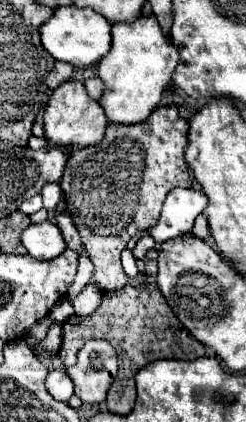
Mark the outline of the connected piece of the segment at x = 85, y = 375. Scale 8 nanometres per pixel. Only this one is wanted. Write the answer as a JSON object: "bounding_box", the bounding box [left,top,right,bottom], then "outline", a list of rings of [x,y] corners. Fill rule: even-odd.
{"bounding_box":[67,341,117,405],"outline":[[[87,341],[77,353],[77,363],[67,367],[67,375],[75,385],[75,395],[83,403],[99,405],[105,401],[107,391],[117,377],[117,353],[107,341]],[[91,353],[99,355],[103,363],[101,371],[91,367]]]}

